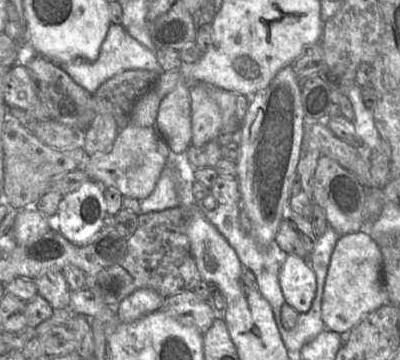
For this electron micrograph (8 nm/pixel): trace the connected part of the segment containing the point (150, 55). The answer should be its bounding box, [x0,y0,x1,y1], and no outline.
[57,23,163,95]

